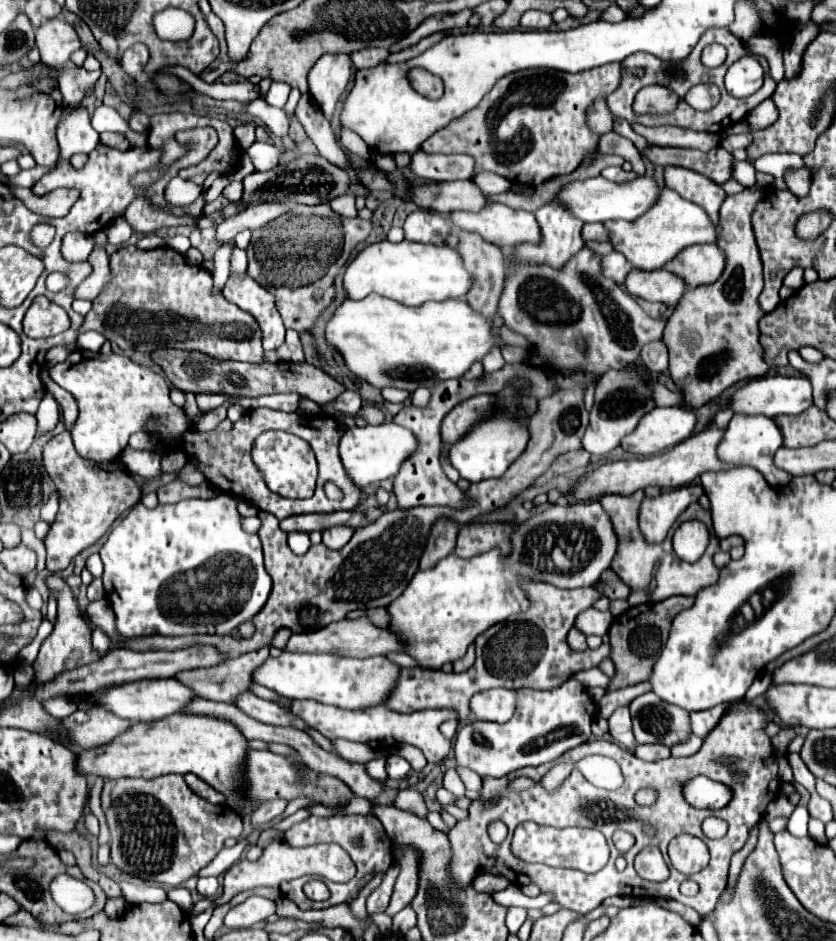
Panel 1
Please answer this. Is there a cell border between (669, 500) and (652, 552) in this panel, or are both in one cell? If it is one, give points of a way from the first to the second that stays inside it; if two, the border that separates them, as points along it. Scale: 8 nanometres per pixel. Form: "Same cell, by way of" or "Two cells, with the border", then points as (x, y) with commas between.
Two cells, with the border (645, 498), (639, 512), (639, 526), (644, 537), (650, 543), (662, 542), (666, 538), (671, 526), (676, 522), (676, 519), (693, 502), (697, 501)

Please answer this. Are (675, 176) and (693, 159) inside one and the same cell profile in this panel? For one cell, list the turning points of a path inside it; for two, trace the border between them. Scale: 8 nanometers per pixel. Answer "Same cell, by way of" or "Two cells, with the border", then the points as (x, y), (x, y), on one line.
Two cells, with the border (665, 168), (669, 166), (683, 167), (684, 169), (701, 173), (712, 180)

